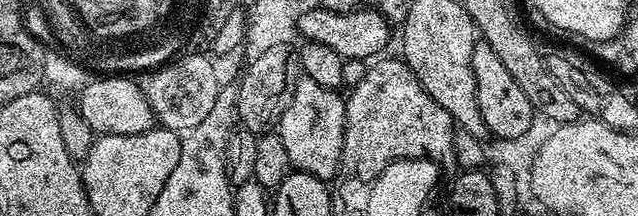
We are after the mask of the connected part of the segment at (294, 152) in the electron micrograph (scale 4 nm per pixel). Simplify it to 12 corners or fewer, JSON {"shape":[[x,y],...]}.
{"shape":[[302,76],[275,132],[294,170],[343,169],[345,97]]}

